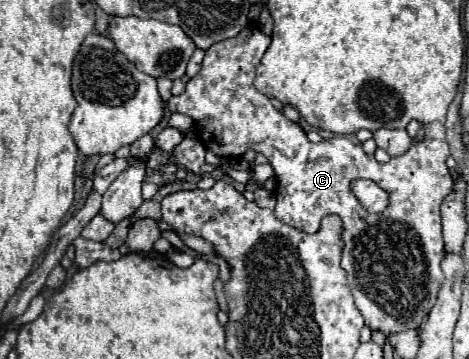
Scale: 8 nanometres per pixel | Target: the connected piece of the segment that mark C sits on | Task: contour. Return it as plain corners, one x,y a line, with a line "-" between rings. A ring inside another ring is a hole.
256,24
246,26
246,28
244,28
238,36
234,36
234,38
228,38
228,40
222,40
222,42
212,44
212,46
206,50
206,56
204,56
204,62
202,62
200,72
198,72
194,78
188,80
184,94
172,96
172,98
168,100
168,104
166,104
168,110
170,110
170,112
180,112
180,114
190,116
190,118
194,120
194,126
196,126
196,136
200,138
200,142
204,144
204,148
206,148
208,152
216,154
216,156
222,156
222,158
240,158
240,156
244,156
248,150
254,150
254,152
264,154
264,156
270,160
270,166
274,168
274,174
276,174
276,190
274,190
276,208
274,208
274,214
276,214
276,218
278,218
280,222
292,226
292,228
298,228
298,230
302,230
302,232
316,232
318,226
320,226
320,220
322,220
324,216
328,216
328,214
338,214
338,216
342,218
342,222
344,222
344,232
342,232
342,236
344,236
344,242
346,242
344,254
342,254
342,268
348,272
348,284
350,284
354,302
356,302
358,310
362,312
362,316
364,316
364,320
366,320
366,326
370,326
372,330
382,330
382,332
386,332
386,334
394,334
394,332
418,328
420,322
422,322
422,318
432,310
432,306
434,306
434,302
436,302
436,294
438,294
438,290
440,290
440,286
442,286
442,282
444,282
444,274
442,274
442,270
440,270
440,260
442,260
442,256
444,256
444,240
442,240
442,224
440,224
440,202
442,202
444,196
452,190
452,176
450,176
450,170
448,170
448,166
446,166
446,158
450,156
448,144
446,144
444,140
420,140
420,142
416,142
404,156
394,156
394,158
390,158
390,162
386,162
386,164
380,164
372,154
366,154
366,152
362,150
362,146
356,144
356,142
354,142
352,138
348,138
348,136
334,136
334,138
330,138
330,140
322,140
320,144
312,144
312,142
306,138
306,132
302,130
302,126
290,122
282,112
278,112
278,110
272,106
270,98
264,96
264,94
260,94
260,92
254,88
254,84
252,84
252,82
254,82
254,76
256,76
256,74
254,74
254,68
256,68
256,64
260,62
260,58
264,56
264,52
268,50
268,46
270,46
270,36
266,36
266,34
260,30
260,26
256,26
-
354,178
370,178
370,180
374,180
378,186
382,186
382,188
390,194
390,204
388,204
388,208
386,208
382,214
370,214
370,212
366,212
366,210
360,206
360,202
356,200
356,196
350,192
350,182
352,182

